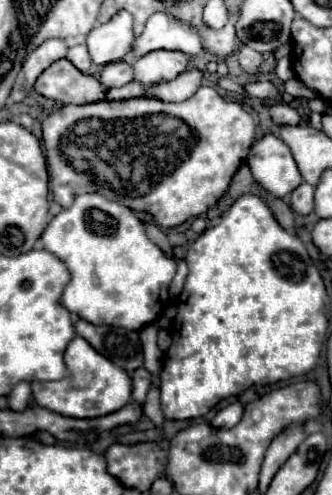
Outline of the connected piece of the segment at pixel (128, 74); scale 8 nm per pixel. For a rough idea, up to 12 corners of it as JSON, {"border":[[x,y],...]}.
{"border":[[123,61],[105,65],[101,83],[105,89],[133,81],[133,67]]}

